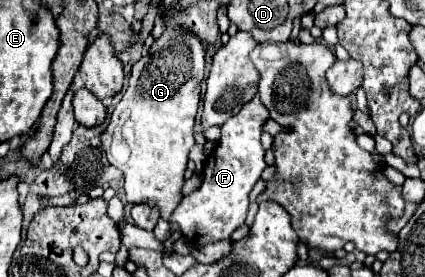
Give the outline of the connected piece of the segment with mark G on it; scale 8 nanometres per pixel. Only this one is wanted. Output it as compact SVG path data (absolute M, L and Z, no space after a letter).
M168 26L160 38L154 40L150 50L134 64L132 76L128 80L128 88L122 100L116 104L110 124L102 134L102 148L108 156L108 162L124 172L126 182L126 200L130 204L152 204L160 208L160 216L164 220L170 218L172 210L180 204L182 194L180 188L184 184L184 172L188 162L188 152L194 146L194 118L200 102L200 84L204 80L204 56L206 48L182 26Z

